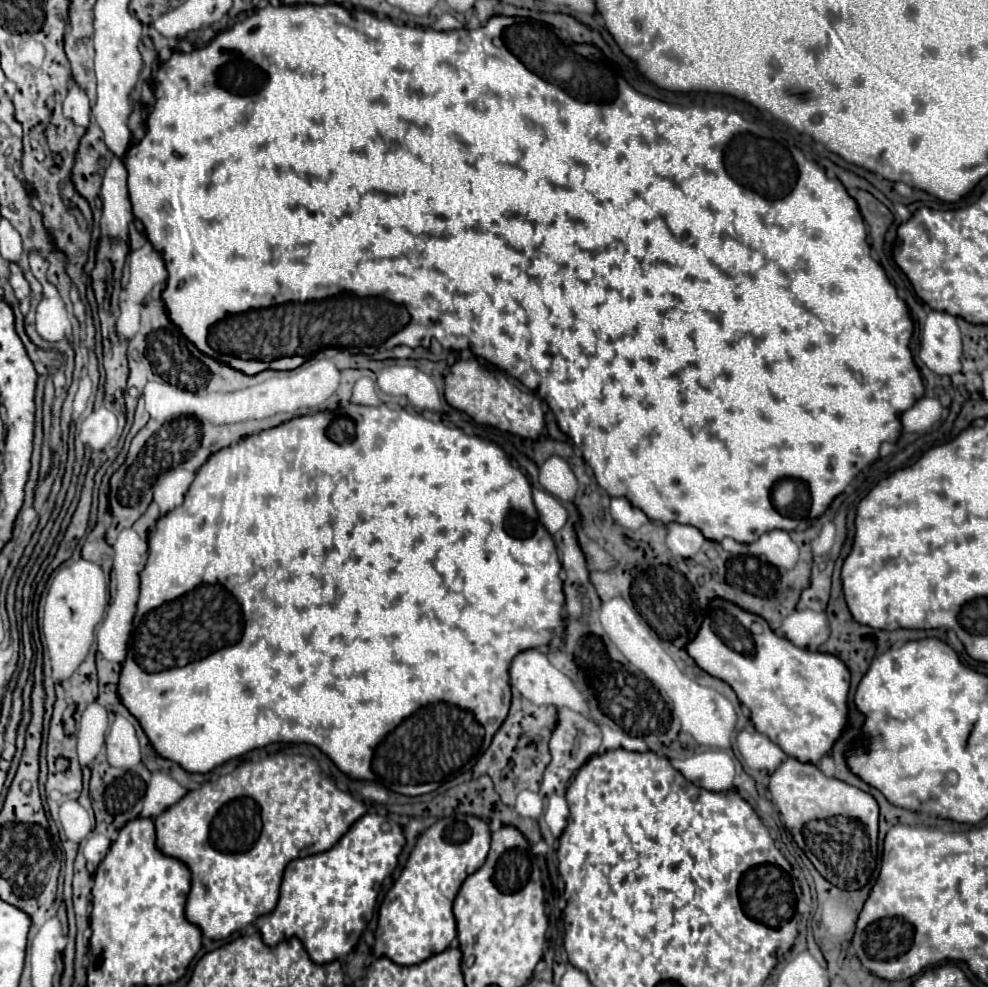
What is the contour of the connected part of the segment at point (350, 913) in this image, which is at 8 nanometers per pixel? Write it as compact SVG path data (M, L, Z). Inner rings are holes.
M365 814L349 828L349 832L331 850L313 854L307 858L291 860L285 868L285 874L283 874L281 896L279 896L275 910L267 916L261 916L255 922L263 942L267 946L275 946L277 942L295 936L303 942L307 954L311 956L311 960L315 964L327 964L327 962L345 958L357 944L365 926L369 924L369 920L373 916L375 902L377 902L377 894L381 890L381 882L397 866L397 856L405 844L401 826L395 822L389 822L387 824L389 828L385 828L385 824L387 824L387 820L383 816Z

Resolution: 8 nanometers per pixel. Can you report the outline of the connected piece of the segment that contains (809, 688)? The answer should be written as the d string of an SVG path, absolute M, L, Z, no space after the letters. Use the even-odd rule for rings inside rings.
M713 598L713 602L709 604L711 610L707 614L707 622L703 622L693 640L687 642L685 646L687 654L695 660L699 668L727 682L735 690L739 702L751 710L751 722L757 728L757 732L765 734L787 756L793 756L801 762L817 764L821 756L829 754L833 742L847 726L847 694L849 694L847 666L833 654L801 650L793 646L787 638L777 636L765 620L757 618L755 614L749 614L747 610L741 610L741 606L737 606L735 602L729 602L725 598ZM755 622L759 624L759 628L753 628Z

